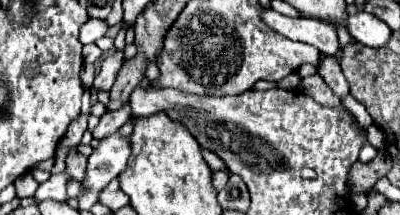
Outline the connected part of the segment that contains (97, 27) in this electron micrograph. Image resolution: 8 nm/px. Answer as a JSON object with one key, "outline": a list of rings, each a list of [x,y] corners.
{"outline":[[[89,17],[89,19],[81,25],[79,41],[81,41],[83,45],[87,45],[87,43],[95,43],[97,39],[101,39],[101,37],[107,33],[107,29],[109,29],[107,21],[103,21],[103,19],[95,19],[95,17]]]}

